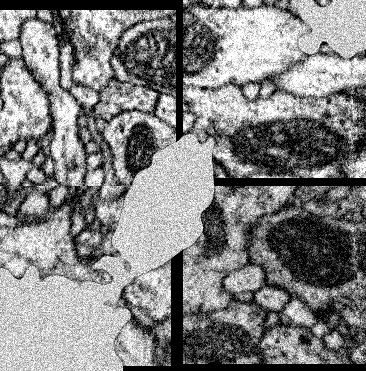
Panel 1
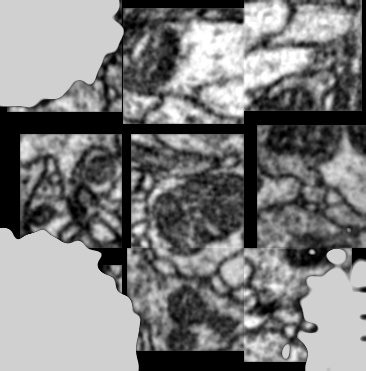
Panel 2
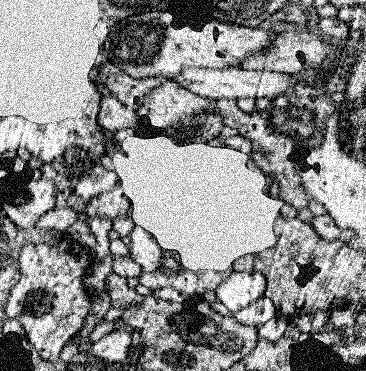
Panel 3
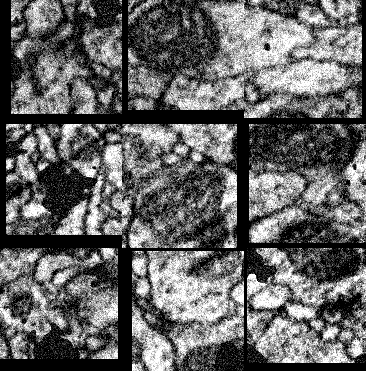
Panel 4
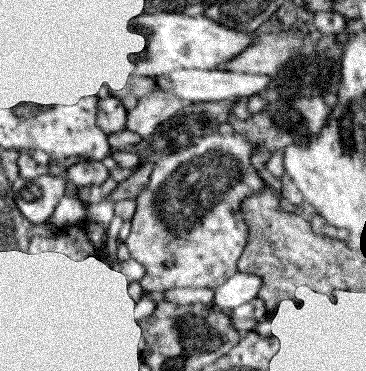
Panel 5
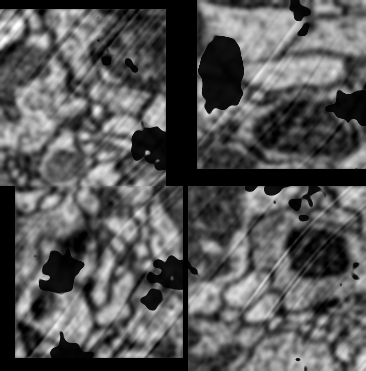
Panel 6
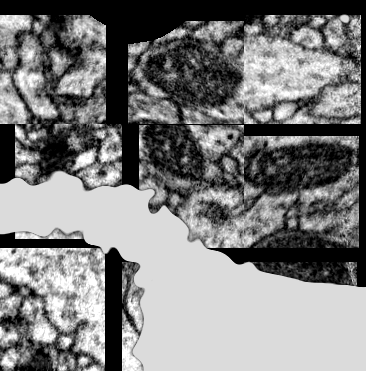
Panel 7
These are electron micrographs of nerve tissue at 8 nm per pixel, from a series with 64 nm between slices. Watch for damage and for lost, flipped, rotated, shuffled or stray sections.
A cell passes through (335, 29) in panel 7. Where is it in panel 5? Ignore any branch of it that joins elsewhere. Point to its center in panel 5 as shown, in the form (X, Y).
(354, 8)

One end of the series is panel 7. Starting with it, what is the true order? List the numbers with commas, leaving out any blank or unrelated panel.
7, 1, 4, 6, 2, 3, 5

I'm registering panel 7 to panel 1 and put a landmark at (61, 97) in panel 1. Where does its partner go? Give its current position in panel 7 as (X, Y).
(47, 105)

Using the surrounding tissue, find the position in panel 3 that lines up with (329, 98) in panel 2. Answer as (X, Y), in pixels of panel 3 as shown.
(334, 120)

